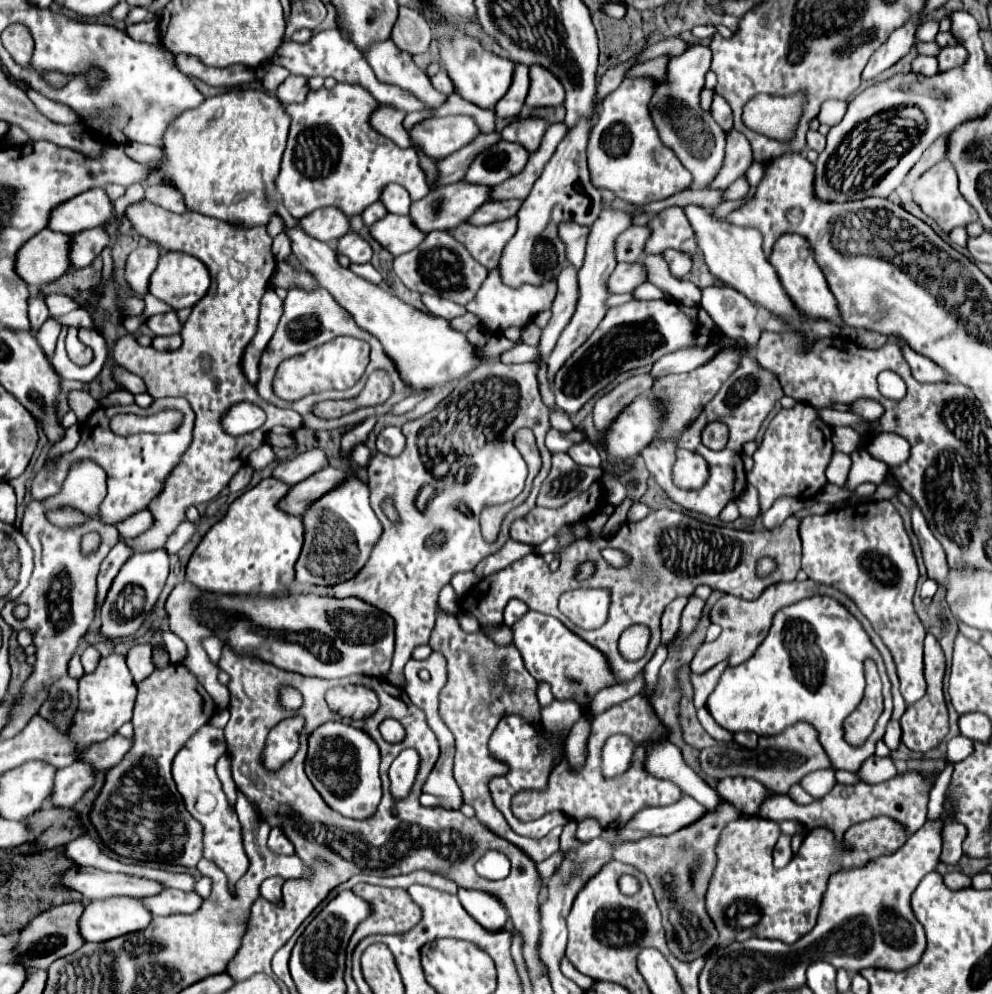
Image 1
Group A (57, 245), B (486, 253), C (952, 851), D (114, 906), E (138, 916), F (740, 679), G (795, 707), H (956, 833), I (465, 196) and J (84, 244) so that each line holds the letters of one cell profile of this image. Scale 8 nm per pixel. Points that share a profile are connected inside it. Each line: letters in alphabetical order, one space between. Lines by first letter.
A
B
C H
D E
F G
I
J

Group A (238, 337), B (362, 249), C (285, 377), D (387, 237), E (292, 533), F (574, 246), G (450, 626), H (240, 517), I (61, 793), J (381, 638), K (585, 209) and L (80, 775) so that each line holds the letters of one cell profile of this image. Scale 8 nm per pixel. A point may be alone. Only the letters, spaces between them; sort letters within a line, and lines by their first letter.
A
B
C
D
E H
F
G
I L
J
K

